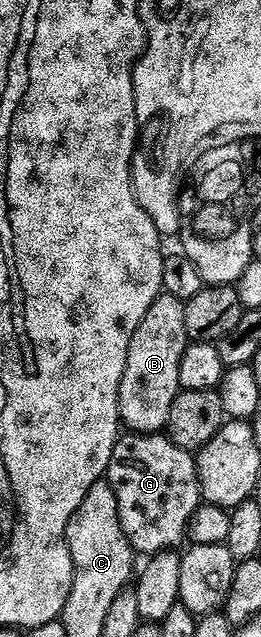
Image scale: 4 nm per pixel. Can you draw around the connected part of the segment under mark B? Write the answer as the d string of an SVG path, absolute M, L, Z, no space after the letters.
M163 293L151 305L130 344L125 372L119 389L119 416L122 425L136 434L157 434L167 430L173 400L182 389L180 366L190 345L186 332L186 303Z

